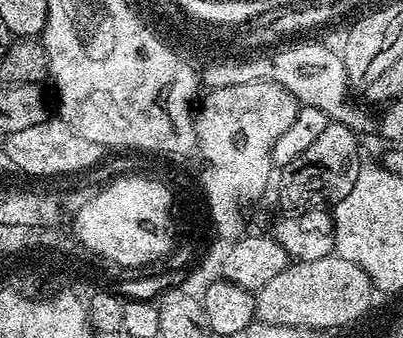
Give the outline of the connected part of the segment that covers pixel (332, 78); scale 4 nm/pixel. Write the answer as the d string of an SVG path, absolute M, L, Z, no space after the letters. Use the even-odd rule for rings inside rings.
M299 42L296 46L283 46L280 50L275 50L272 54L265 54L267 52L255 52L247 58L245 65L239 67L231 65L225 71L212 71L210 80L210 89L229 88L237 84L253 84L254 82L272 82L281 88L285 88L290 92L295 99L299 101L300 106L312 106L313 108L321 108L321 112L325 112L328 120L333 122L340 122L356 132L364 132L371 126L371 114L366 105L358 106L357 103L351 99L353 94L352 87L347 85L347 77L345 76L345 68L343 67L342 57L338 53L335 54L327 46L322 46L319 42Z

